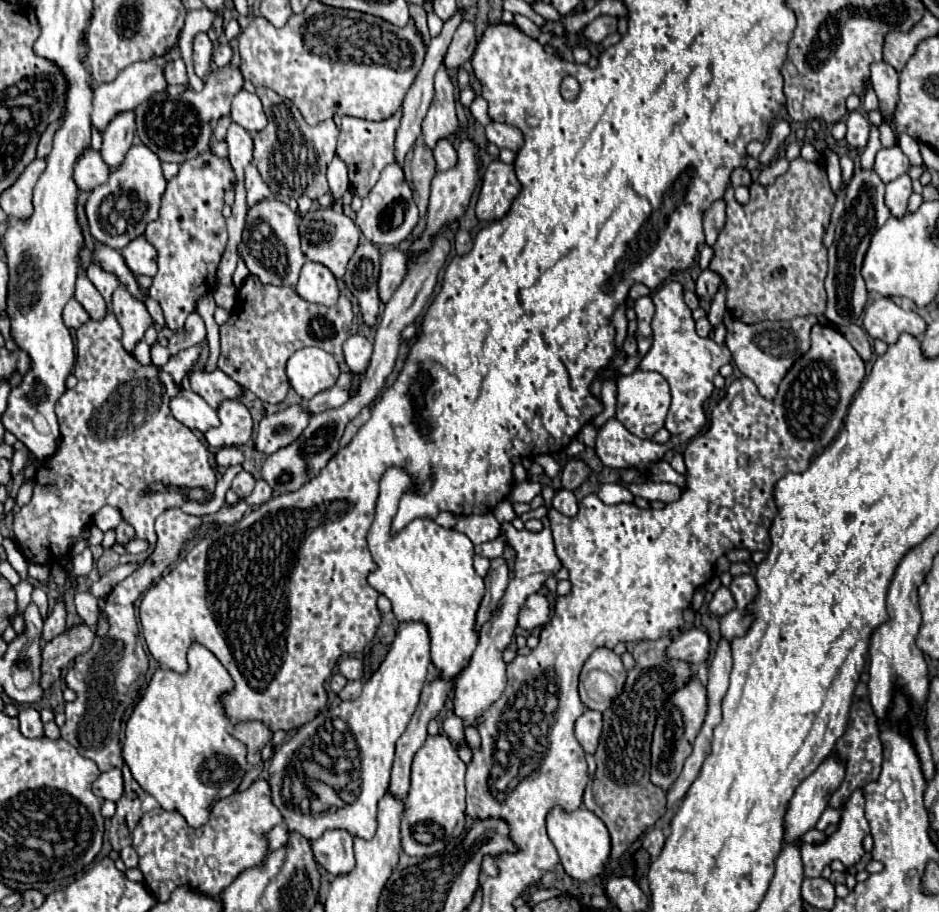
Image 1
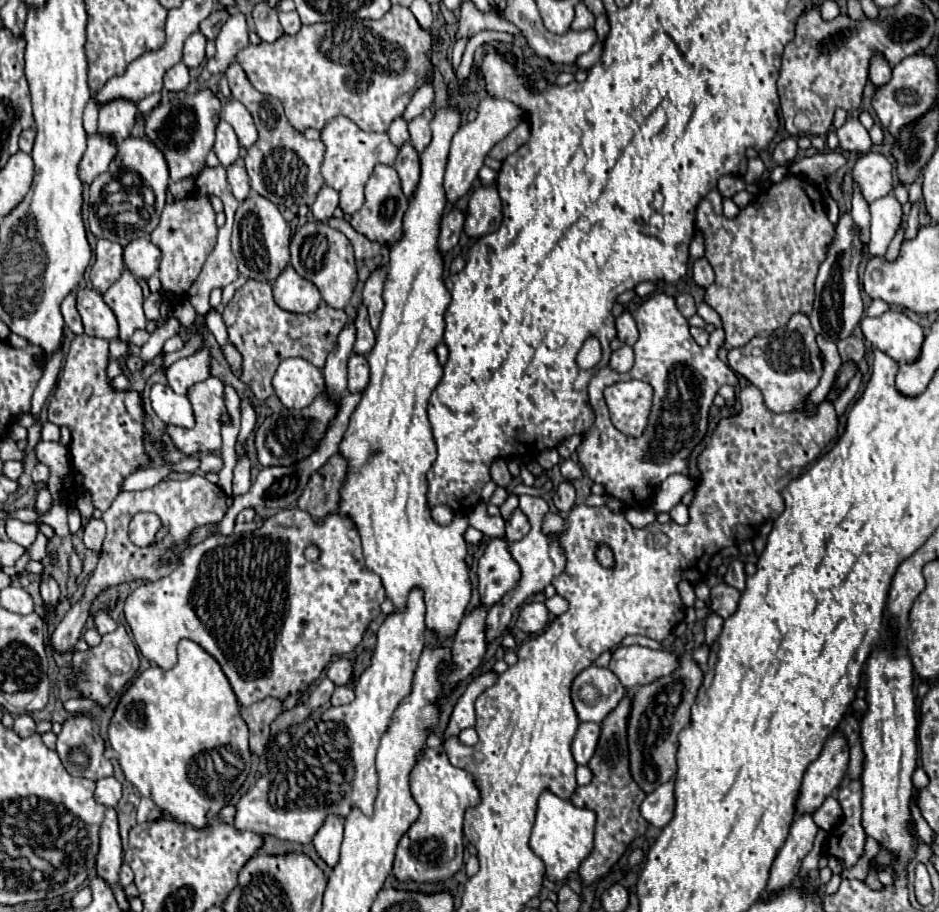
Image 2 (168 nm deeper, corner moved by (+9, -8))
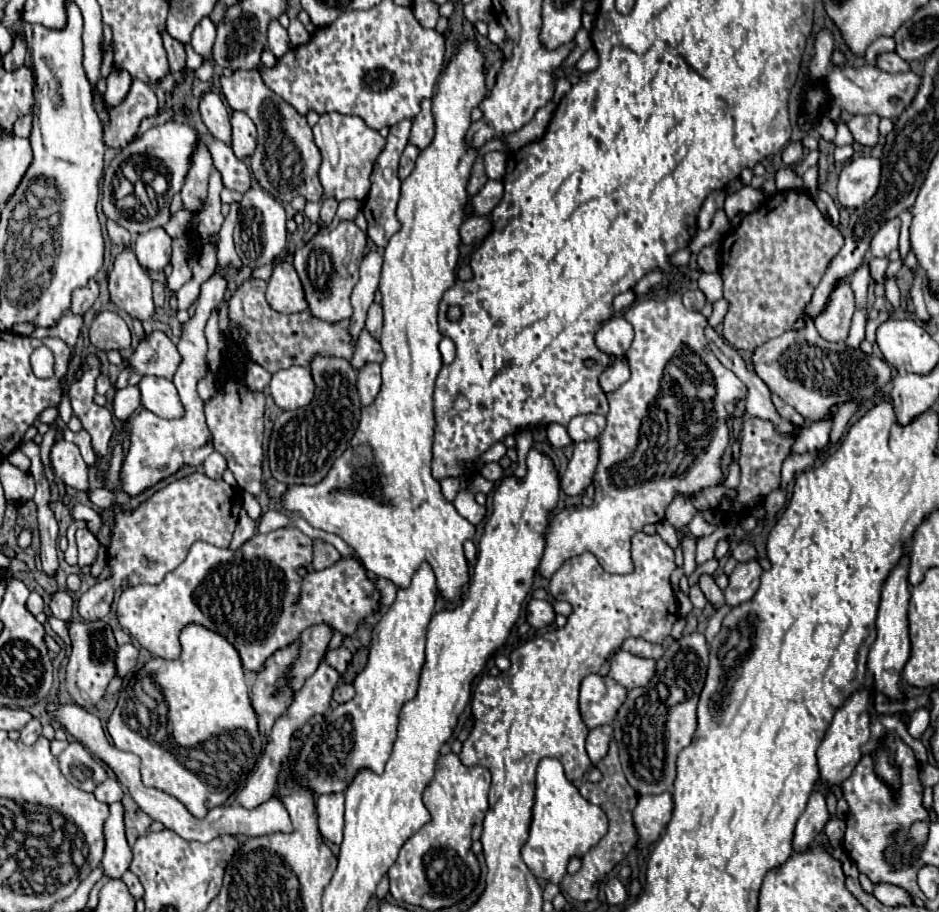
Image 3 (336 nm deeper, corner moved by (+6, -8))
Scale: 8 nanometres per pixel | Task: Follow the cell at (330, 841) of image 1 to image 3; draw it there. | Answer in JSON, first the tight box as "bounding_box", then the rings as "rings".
{"bounding_box":[317,793,345,845],"rings":[[[343,793],[321,795],[317,799],[319,831],[327,841],[335,845],[341,845],[343,841],[343,801],[345,801]]]}

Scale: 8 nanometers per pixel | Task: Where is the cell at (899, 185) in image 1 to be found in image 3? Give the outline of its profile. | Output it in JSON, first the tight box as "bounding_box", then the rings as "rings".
{"bounding_box":[871,217,901,257],"rings":[[[899,217],[889,219],[881,225],[881,229],[871,239],[871,255],[873,257],[887,257],[893,249],[897,249],[899,225],[901,225]]]}

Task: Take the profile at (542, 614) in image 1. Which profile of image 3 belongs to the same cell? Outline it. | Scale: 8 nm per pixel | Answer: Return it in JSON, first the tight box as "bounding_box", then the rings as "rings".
{"bounding_box":[527,599,555,629],"rings":[[[531,599],[527,605],[527,623],[535,629],[543,629],[555,621],[555,611],[549,601]]]}

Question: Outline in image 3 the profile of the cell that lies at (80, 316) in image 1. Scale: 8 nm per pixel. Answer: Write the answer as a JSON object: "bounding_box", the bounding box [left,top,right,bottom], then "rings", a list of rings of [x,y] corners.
{"bounding_box":[71,279,97,315],"rings":[[[91,279],[85,287],[79,287],[79,289],[75,289],[73,291],[73,303],[71,303],[71,313],[73,315],[85,315],[91,307],[93,307],[93,303],[95,303],[95,299],[97,299],[97,283]]]}

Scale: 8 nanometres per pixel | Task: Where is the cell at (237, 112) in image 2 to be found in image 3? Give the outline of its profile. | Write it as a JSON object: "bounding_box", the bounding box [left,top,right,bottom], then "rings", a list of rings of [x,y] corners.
{"bounding_box":[231,111,257,159],"rings":[[[233,111],[231,129],[233,129],[233,141],[231,141],[233,153],[239,159],[245,159],[245,157],[253,155],[253,151],[257,147],[255,123],[243,111]]]}

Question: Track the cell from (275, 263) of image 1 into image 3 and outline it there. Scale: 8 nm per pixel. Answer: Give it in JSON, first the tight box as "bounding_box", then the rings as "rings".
{"bounding_box":[235,187,287,269],"rings":[[[253,187],[249,189],[239,207],[239,221],[235,227],[235,249],[241,257],[243,265],[251,269],[259,269],[283,253],[287,247],[287,229],[285,229],[285,209],[277,203],[265,189]]]}

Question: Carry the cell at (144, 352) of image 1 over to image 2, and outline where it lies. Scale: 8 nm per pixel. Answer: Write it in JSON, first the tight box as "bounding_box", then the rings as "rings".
{"bounding_box":[110,339,128,359],"rings":[[[120,339],[110,341],[110,357],[112,359],[124,359],[128,355],[128,345]]]}

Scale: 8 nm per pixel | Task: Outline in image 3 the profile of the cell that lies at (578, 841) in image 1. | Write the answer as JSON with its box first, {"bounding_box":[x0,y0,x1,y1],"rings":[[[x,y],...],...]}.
{"bounding_box":[523,759,607,885],"rings":[[[541,759],[537,767],[537,789],[529,839],[523,845],[523,861],[541,879],[559,885],[567,875],[567,863],[573,857],[583,857],[607,833],[607,815],[601,807],[585,801],[577,787],[567,781],[563,765],[557,759]]]}

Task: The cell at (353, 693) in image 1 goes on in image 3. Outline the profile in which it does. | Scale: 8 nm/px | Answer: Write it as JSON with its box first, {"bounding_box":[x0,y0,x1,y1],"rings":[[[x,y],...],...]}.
{"bounding_box":[333,683,355,703],"rings":[[[339,683],[339,685],[335,687],[333,699],[335,699],[337,703],[345,703],[345,701],[351,701],[353,697],[355,697],[355,689],[353,689],[353,685],[349,685],[349,683]]]}

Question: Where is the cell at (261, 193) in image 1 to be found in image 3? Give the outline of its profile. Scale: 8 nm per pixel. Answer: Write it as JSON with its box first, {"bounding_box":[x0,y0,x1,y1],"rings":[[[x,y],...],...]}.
{"bounding_box":[207,141,251,193],"rings":[[[209,141],[207,143],[211,157],[213,157],[213,165],[215,169],[219,169],[221,177],[223,177],[223,185],[231,191],[239,191],[245,193],[251,187],[251,171],[249,167],[235,157],[233,149],[225,143],[217,143],[217,141]]]}

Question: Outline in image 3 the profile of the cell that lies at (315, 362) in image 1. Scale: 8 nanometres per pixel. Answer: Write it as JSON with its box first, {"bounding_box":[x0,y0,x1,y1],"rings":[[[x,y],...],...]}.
{"bounding_box":[269,365,315,411],"rings":[[[293,365],[293,367],[277,371],[269,383],[269,389],[271,389],[273,401],[283,411],[299,409],[309,405],[309,401],[313,399],[315,381],[311,377],[309,367]]]}

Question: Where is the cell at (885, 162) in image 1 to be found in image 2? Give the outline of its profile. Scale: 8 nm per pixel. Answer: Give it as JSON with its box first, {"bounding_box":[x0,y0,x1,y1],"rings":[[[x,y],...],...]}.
{"bounding_box":[850,151,894,203],"rings":[[[870,151],[858,157],[850,171],[852,183],[856,183],[868,203],[888,195],[894,187],[894,175],[890,161],[878,151]]]}

